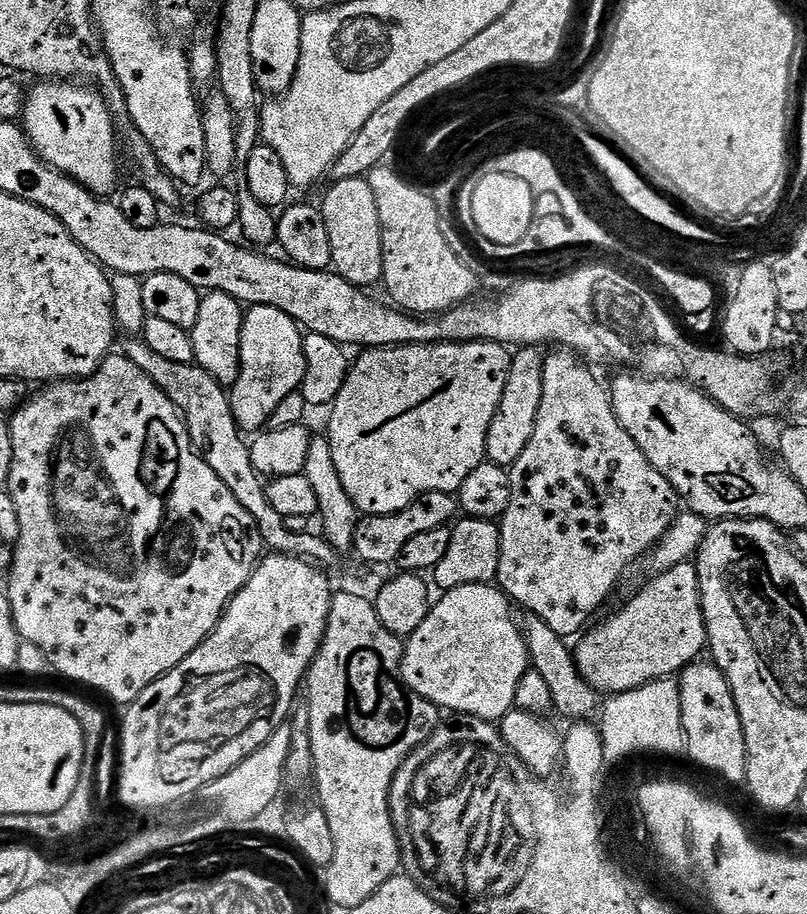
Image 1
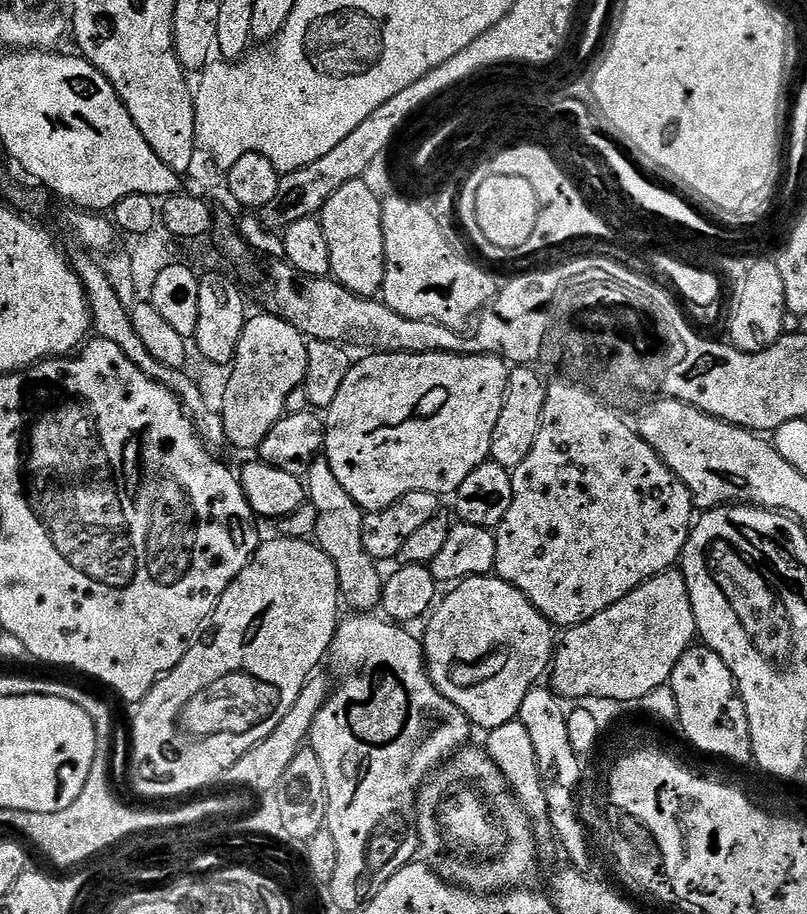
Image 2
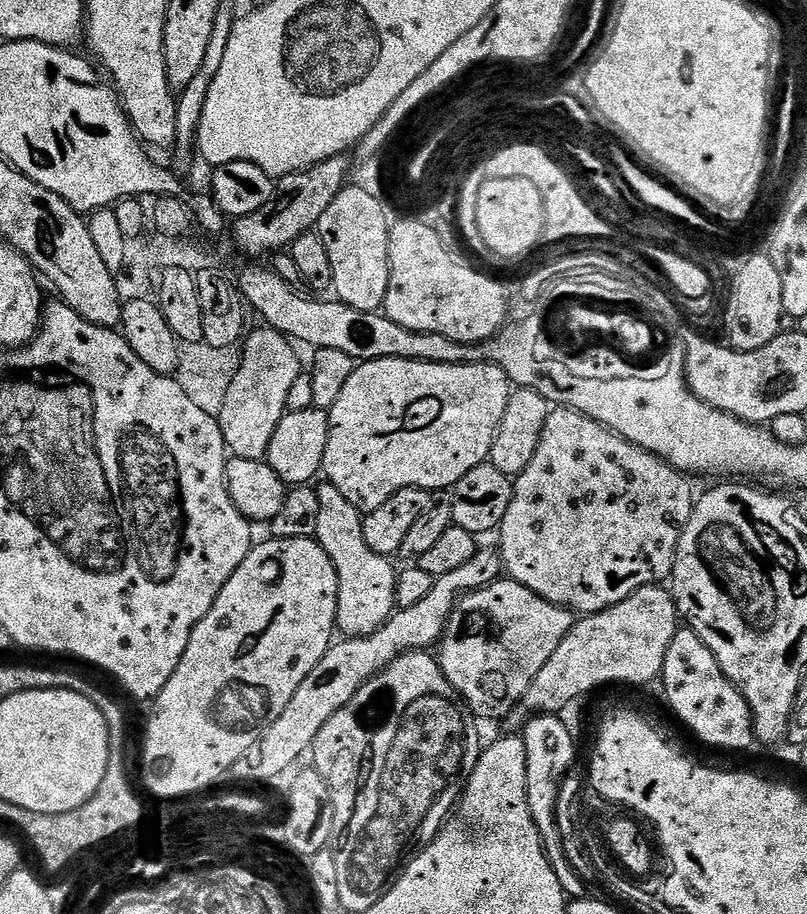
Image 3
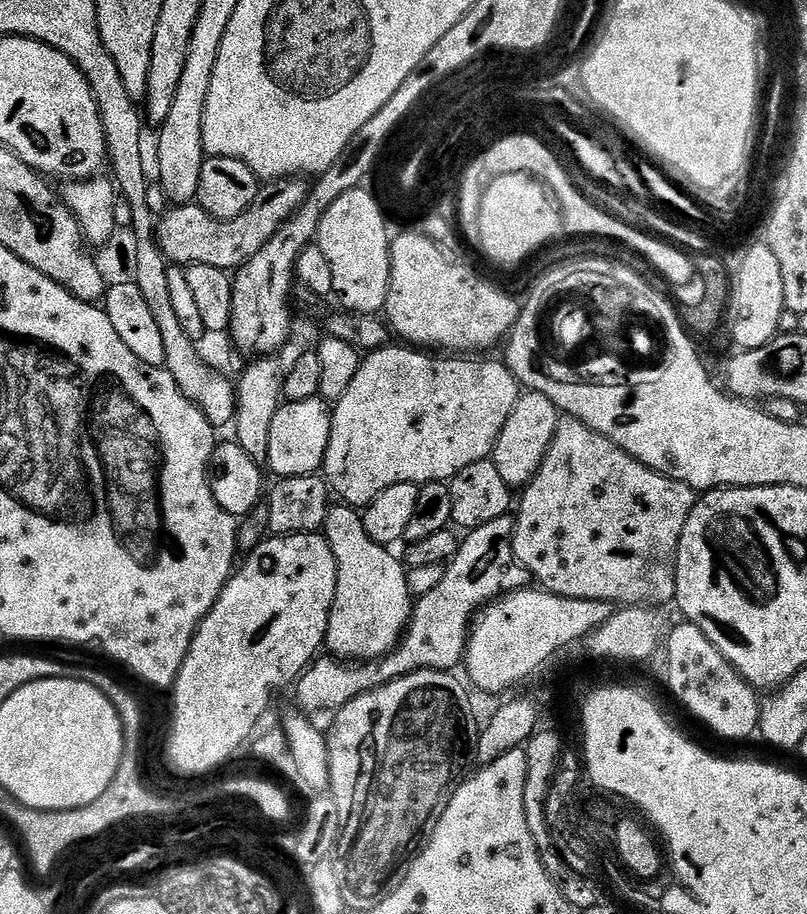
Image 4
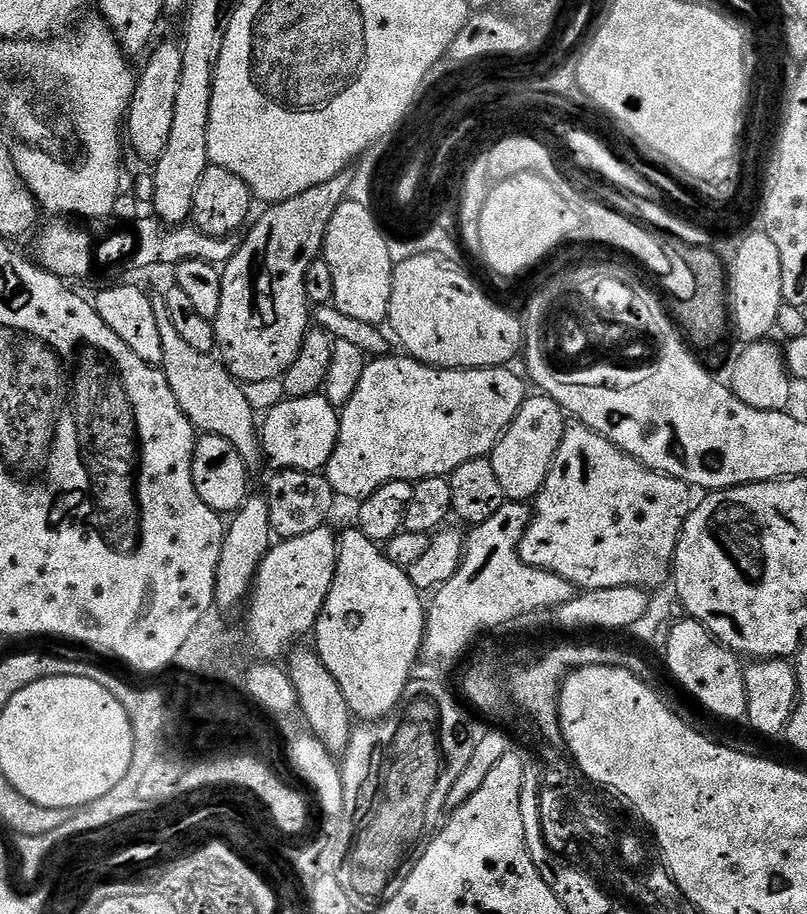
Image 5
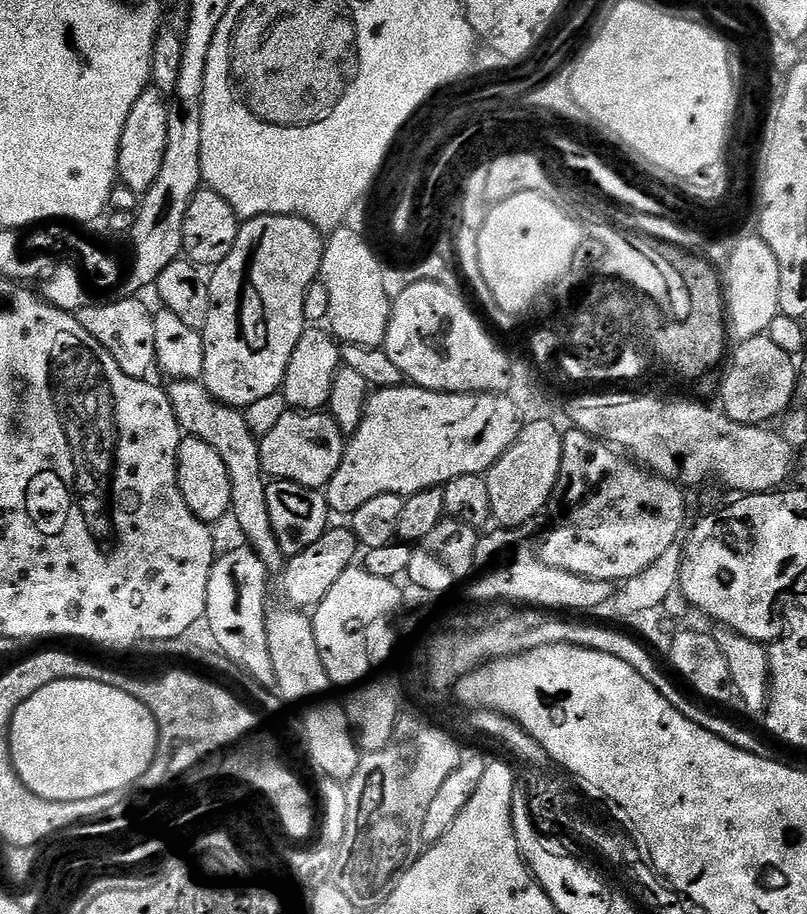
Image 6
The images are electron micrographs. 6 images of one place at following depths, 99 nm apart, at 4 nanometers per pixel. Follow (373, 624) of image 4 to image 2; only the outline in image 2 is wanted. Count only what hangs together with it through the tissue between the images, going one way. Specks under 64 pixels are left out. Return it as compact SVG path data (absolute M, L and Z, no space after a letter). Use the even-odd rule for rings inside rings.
M318 458L308 468L306 473L306 496L318 510L318 526L316 527L315 543L320 545L334 562L338 570L338 582L340 583L340 595L343 603L348 604L352 610L372 610L380 603L380 589L382 587L382 575L378 569L377 561L364 553L362 546L362 522L365 513L342 490L338 478L334 478L334 470L330 470L328 461Z

